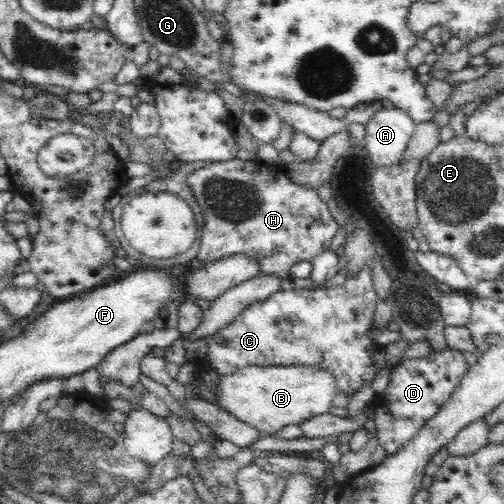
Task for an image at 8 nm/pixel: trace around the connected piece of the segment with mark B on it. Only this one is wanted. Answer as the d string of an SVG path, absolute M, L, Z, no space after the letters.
M300 364L244 368L236 375L222 377L216 396L228 413L275 436L285 424L298 424L311 416L329 413L338 394L337 379L330 370Z

